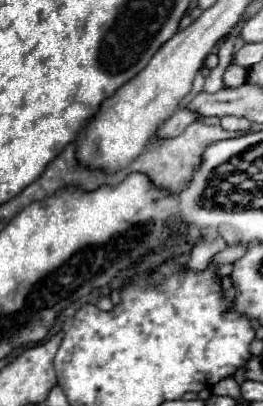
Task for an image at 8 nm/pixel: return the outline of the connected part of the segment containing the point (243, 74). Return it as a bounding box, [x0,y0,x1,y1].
[223,62,247,88]

